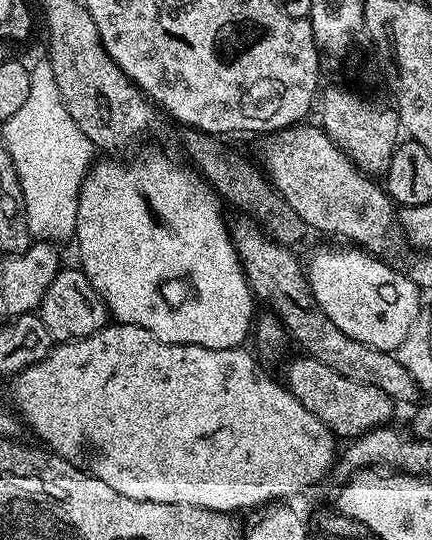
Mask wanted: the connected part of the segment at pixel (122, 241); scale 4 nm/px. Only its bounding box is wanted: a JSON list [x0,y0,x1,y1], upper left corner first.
[74,153,256,349]

